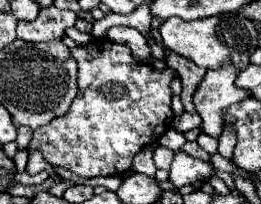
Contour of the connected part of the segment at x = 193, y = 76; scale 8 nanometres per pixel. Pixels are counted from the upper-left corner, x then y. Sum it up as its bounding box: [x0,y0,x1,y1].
[165,50,207,114]

